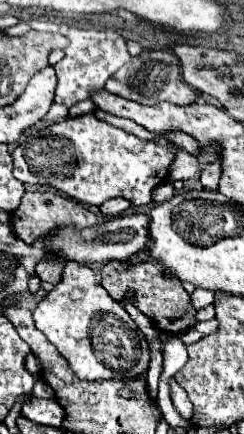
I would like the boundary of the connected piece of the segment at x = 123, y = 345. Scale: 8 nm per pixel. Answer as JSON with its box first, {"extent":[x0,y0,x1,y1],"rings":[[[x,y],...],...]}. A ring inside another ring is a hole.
{"extent":[33,262,151,380],"rings":[[[65,262],[61,282],[39,302],[33,320],[81,380],[133,380],[149,370],[151,350],[147,338],[125,308],[99,284],[95,272],[81,262]]]}

